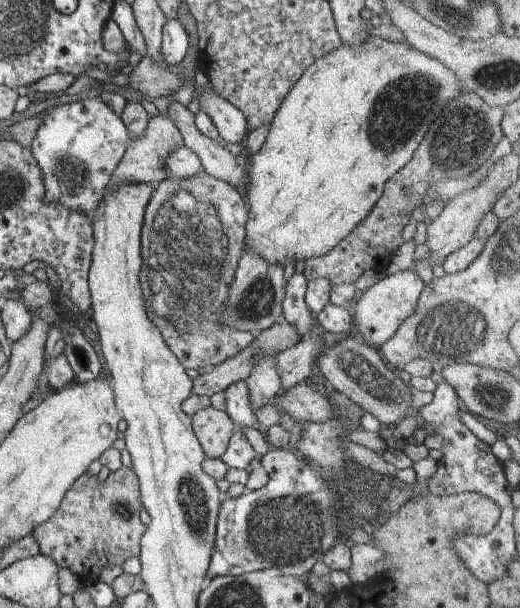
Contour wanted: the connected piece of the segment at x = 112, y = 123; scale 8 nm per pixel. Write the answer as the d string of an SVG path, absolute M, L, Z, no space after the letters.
M99 97L49 106L40 115L41 124L35 132L30 150L43 174L45 199L60 201L69 210L83 210L91 215L92 211L102 202L105 186L111 180L111 174L117 169L123 154L129 147L129 134L123 120Z

